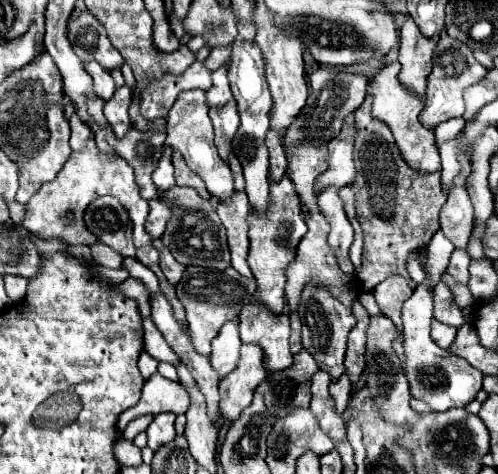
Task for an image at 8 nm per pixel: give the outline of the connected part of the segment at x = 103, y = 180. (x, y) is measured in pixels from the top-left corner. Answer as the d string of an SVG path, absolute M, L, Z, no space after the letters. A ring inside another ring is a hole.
M92 138L88 140L88 146L84 150L72 152L70 158L66 160L64 168L58 172L56 180L52 184L44 184L44 188L40 188L38 196L26 204L28 216L24 218L22 226L28 228L34 236L38 236L42 240L60 240L64 244L86 244L86 246L90 246L92 242L96 242L96 238L92 236L92 232L88 232L84 228L82 212L96 196L104 196L104 194L116 196L120 200L120 204L126 208L126 212L132 220L136 258L148 268L158 264L160 252L154 246L154 238L144 228L146 218L148 218L148 200L144 200L140 196L140 188L134 180L132 168L122 158L104 160L104 156L100 156L100 152L96 152ZM64 208L72 208L72 212L76 212L76 228L68 228L68 224L64 224L64 220L60 220L60 216L64 216Z

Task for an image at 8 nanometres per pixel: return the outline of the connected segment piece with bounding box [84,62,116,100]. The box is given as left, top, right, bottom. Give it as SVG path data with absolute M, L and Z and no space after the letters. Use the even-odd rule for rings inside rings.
M88 62L88 64L84 64L84 70L86 70L86 72L92 76L92 80L94 80L94 92L96 92L102 100L108 100L108 98L114 94L114 90L116 90L110 72L104 70L98 62Z

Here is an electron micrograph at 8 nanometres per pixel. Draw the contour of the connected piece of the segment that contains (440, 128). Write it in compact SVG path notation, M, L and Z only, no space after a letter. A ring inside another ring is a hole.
M456 118L456 120L452 120L452 122L442 122L442 124L438 124L436 126L436 130L434 130L434 134L436 134L436 146L440 146L442 142L446 142L446 140L450 140L450 138L456 138L456 134L460 132L460 128L464 126L464 120L462 118Z

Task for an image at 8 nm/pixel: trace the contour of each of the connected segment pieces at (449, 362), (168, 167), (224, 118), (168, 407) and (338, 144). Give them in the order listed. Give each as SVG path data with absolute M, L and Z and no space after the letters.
M420 250L420 266L426 274L426 280L418 284L412 296L402 306L402 324L404 324L404 354L406 354L406 368L408 368L408 384L410 394L420 398L432 406L432 410L442 412L450 408L462 408L476 398L476 392L482 388L482 372L472 368L460 356L454 356L450 350L436 346L430 338L430 322L434 318L432 310L432 290L430 290L430 272L426 264L426 250Z
M164 150L160 160L158 160L158 166L154 168L152 172L152 182L156 186L158 192L166 192L174 186L174 172L172 172L172 162L170 162L170 154L172 150Z
M230 100L224 108L220 110L210 110L210 118L214 124L214 144L218 148L218 154L222 156L224 162L228 162L228 154L230 154L230 140L234 138L240 118L236 112L236 102Z
M154 374L144 382L140 402L118 416L118 432L124 432L128 420L134 420L138 416L156 416L160 412L184 414L186 410L188 394L180 388L180 384L162 378L160 374Z
M348 120L339 134L328 143L328 166L327 170L318 177L316 182L316 192L324 186L342 186L351 184L356 176L356 164L354 164L354 138L356 138L356 128L354 122Z

